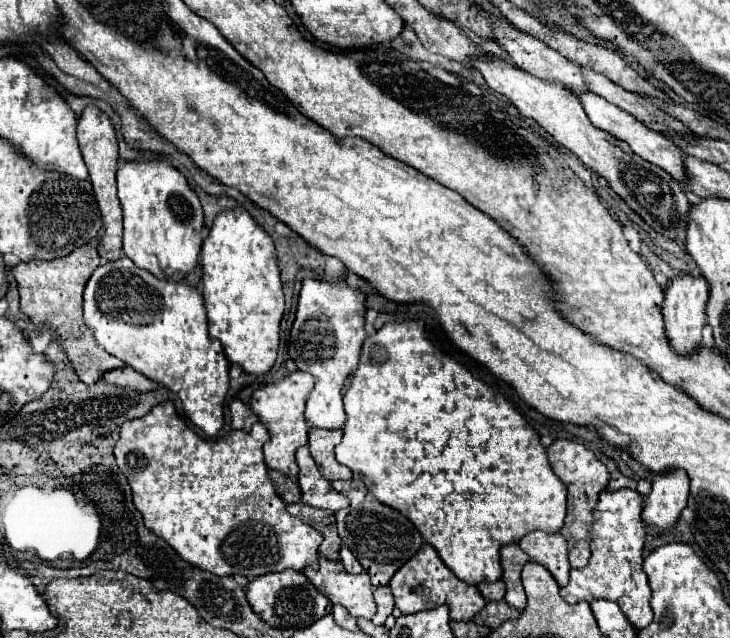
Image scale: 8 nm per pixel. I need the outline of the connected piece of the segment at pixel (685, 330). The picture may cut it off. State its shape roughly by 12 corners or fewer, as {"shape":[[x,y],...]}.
{"shape":[[678,275],[664,299],[666,337],[678,355],[702,345],[708,283]]}

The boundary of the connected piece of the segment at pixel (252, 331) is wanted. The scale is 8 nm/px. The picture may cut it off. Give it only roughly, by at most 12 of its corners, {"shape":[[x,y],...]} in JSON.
{"shape":[[242,207],[202,243],[210,337],[276,361],[284,293],[272,237]]}

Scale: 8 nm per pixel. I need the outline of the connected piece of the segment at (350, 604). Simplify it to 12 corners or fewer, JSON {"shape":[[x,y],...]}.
{"shape":[[320,557],[304,575],[356,619],[374,617],[370,575]]}

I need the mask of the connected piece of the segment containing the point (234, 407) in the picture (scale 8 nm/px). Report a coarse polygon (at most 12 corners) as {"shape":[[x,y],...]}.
{"shape":[[240,399],[230,403],[232,429],[250,431],[258,417]]}

